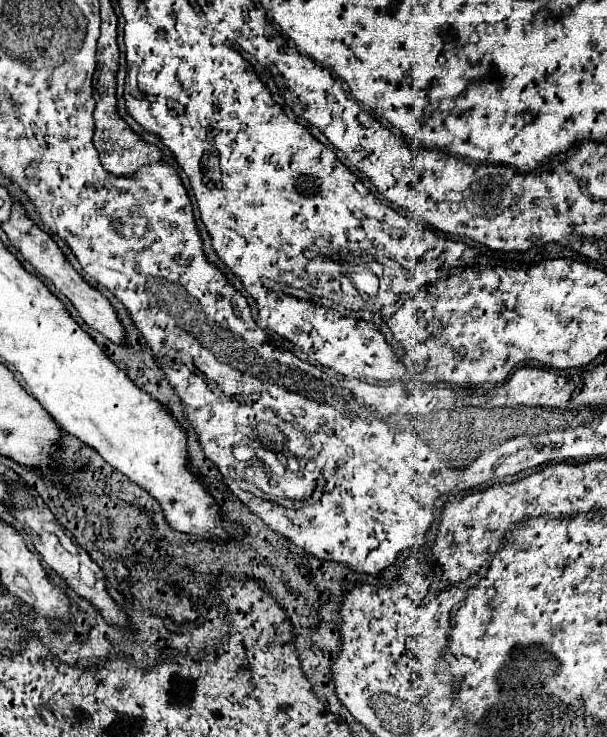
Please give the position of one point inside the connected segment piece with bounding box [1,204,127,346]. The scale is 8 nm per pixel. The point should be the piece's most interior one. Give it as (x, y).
(38, 247)

